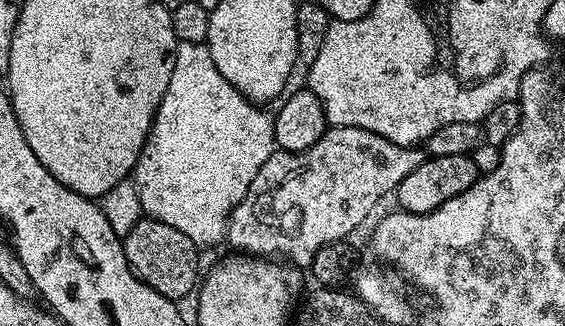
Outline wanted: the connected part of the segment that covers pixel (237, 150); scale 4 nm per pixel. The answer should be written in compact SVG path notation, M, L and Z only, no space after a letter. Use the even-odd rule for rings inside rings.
M177 42L174 73L170 85L156 110L150 133L130 178L135 183L143 214L166 225L174 225L178 233L186 233L197 248L223 244L228 234L228 219L232 210L242 201L250 181L262 169L270 154L270 136L274 122L263 106L247 99L214 65L207 42L188 44Z

